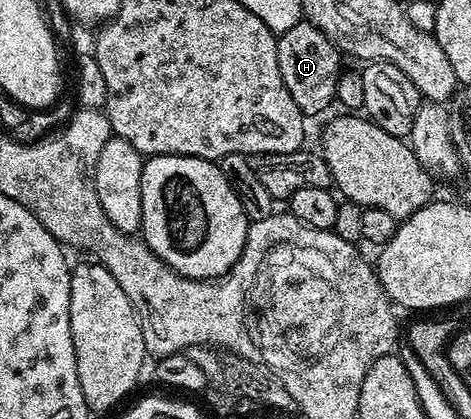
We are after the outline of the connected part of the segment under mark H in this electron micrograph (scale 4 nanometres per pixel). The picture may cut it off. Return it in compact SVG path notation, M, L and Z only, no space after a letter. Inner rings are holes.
M302 21L277 38L276 48L282 81L286 81L286 89L290 89L290 97L294 97L294 105L298 105L302 114L312 117L328 106L333 106L342 70L342 53L332 44L330 37L326 37L326 33L322 33L322 29L318 29L313 23Z

